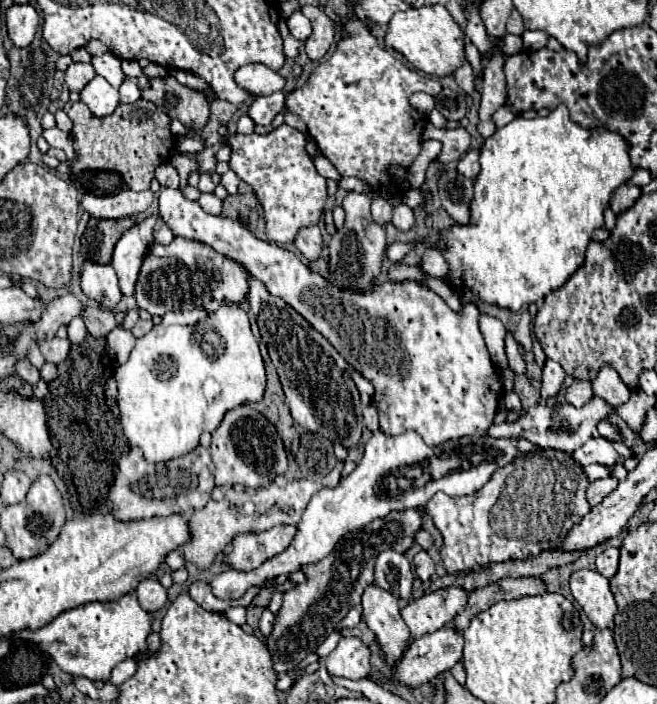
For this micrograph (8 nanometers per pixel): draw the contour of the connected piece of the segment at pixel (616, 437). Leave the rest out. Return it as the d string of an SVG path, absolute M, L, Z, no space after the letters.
M600 421L598 423L598 433L606 441L614 441L614 443L622 443L624 441L622 429L616 423L610 423L610 421Z

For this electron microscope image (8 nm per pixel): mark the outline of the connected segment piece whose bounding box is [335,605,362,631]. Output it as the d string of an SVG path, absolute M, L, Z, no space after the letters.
M357 605L356 607L353 607L346 617L336 625L335 630L342 631L347 628L353 628L357 626L361 621L362 616L362 606Z

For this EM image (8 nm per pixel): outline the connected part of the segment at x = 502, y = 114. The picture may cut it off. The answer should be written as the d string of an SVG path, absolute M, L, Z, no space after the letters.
M504 105L502 109L498 109L498 111L494 113L494 121L496 121L498 127L504 127L504 125L508 125L508 123L514 121L514 119L516 119L516 113L512 111L510 105Z

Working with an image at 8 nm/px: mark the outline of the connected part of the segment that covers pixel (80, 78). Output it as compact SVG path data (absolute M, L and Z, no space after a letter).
M72 63L66 69L66 85L70 91L82 91L88 81L96 77L94 67L90 63Z

